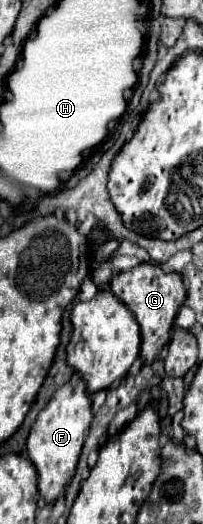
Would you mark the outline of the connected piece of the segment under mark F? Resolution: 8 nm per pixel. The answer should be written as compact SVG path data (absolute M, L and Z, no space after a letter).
M76 377L68 383L64 383L48 401L48 405L40 411L38 419L34 421L28 441L26 441L26 455L34 463L38 471L38 489L46 503L56 501L64 495L66 485L70 483L76 463L84 445L86 431L90 429L90 423L94 419L90 391L82 377Z

